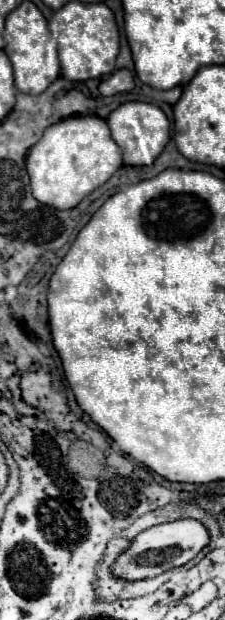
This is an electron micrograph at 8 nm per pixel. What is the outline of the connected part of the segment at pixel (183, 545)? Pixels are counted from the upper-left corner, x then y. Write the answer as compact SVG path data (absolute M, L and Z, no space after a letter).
M177 519L171 523L163 523L163 525L155 525L143 533L139 533L131 545L117 555L115 563L111 565L111 573L119 579L125 581L141 581L141 579L151 579L161 575L163 571L169 571L173 567L185 565L189 559L193 559L205 545L209 543L209 535L207 529L203 527L203 523L195 521L195 519Z

